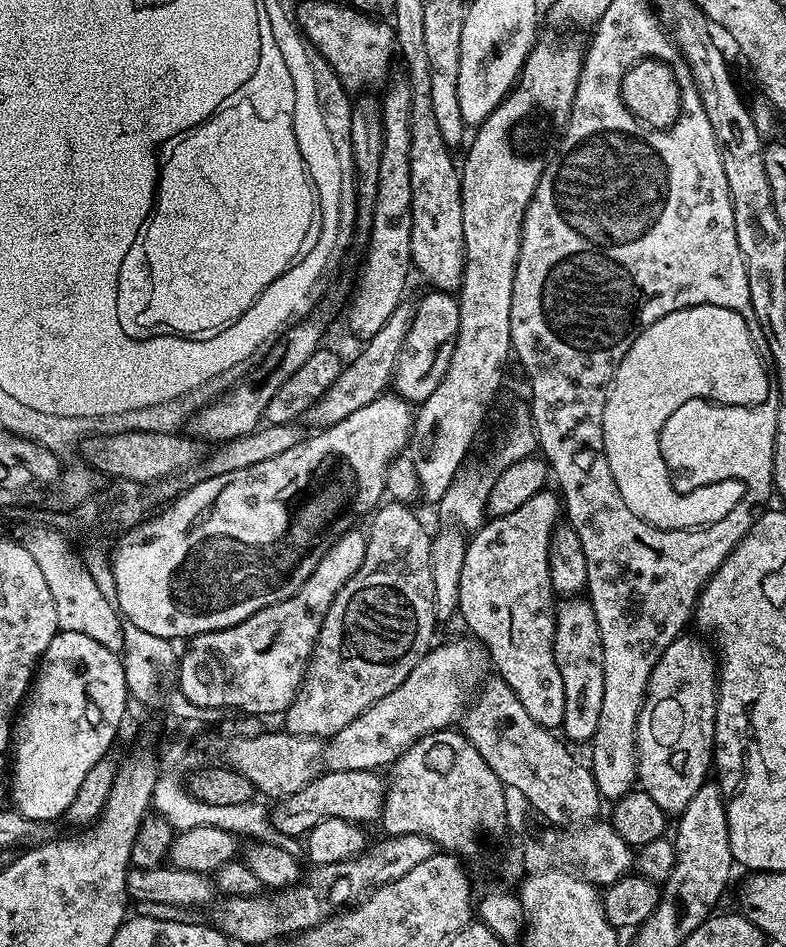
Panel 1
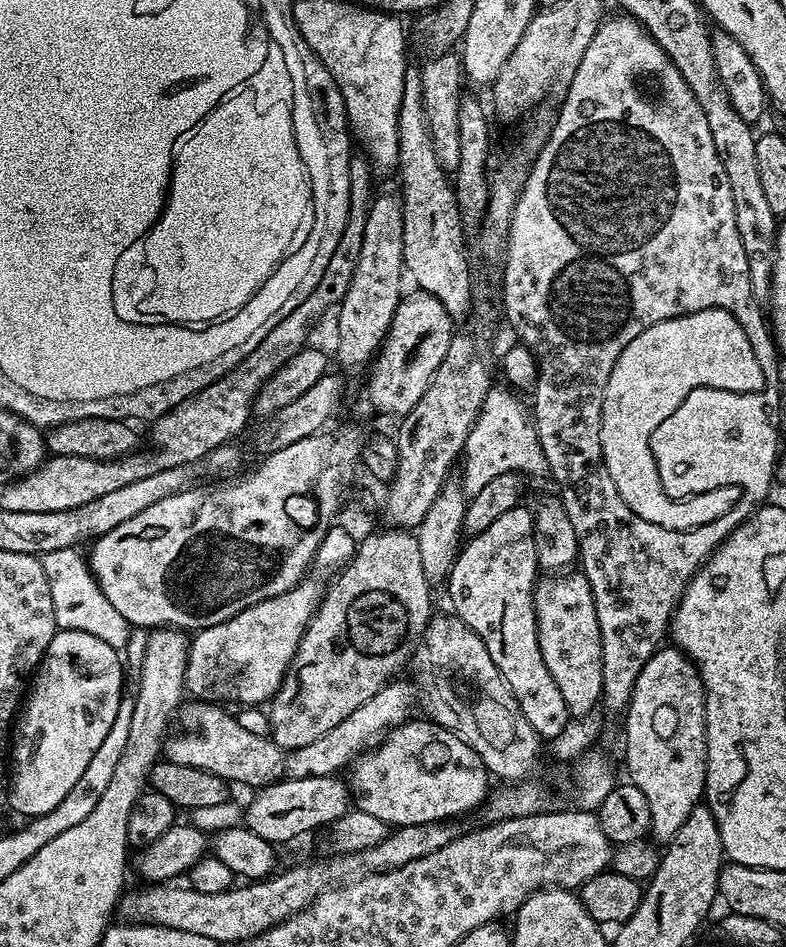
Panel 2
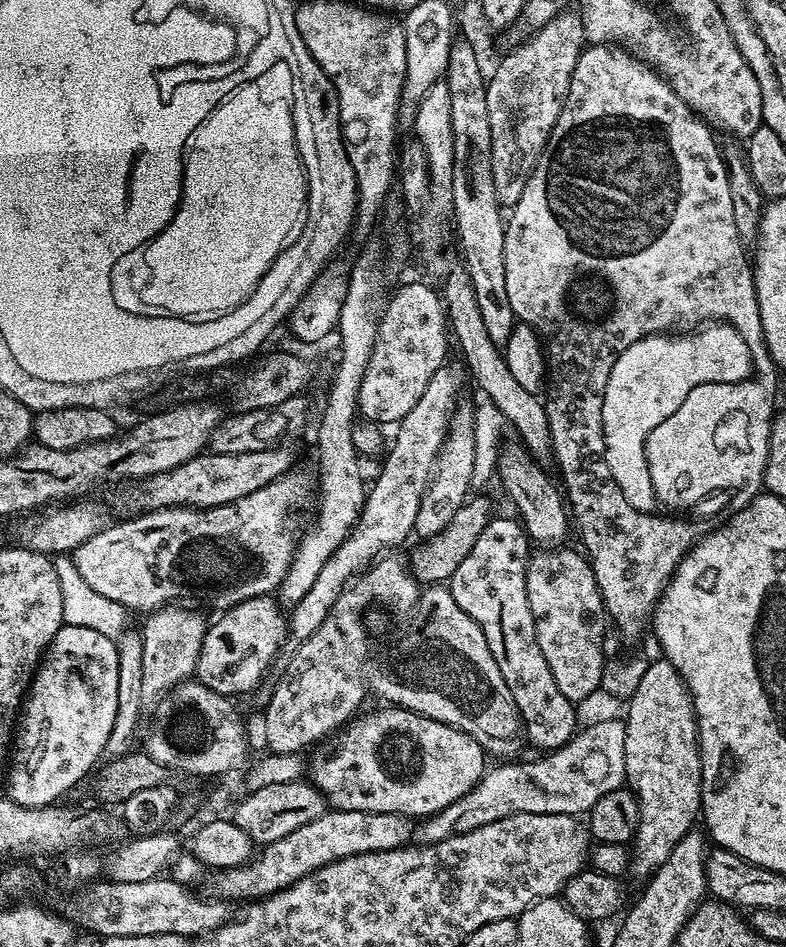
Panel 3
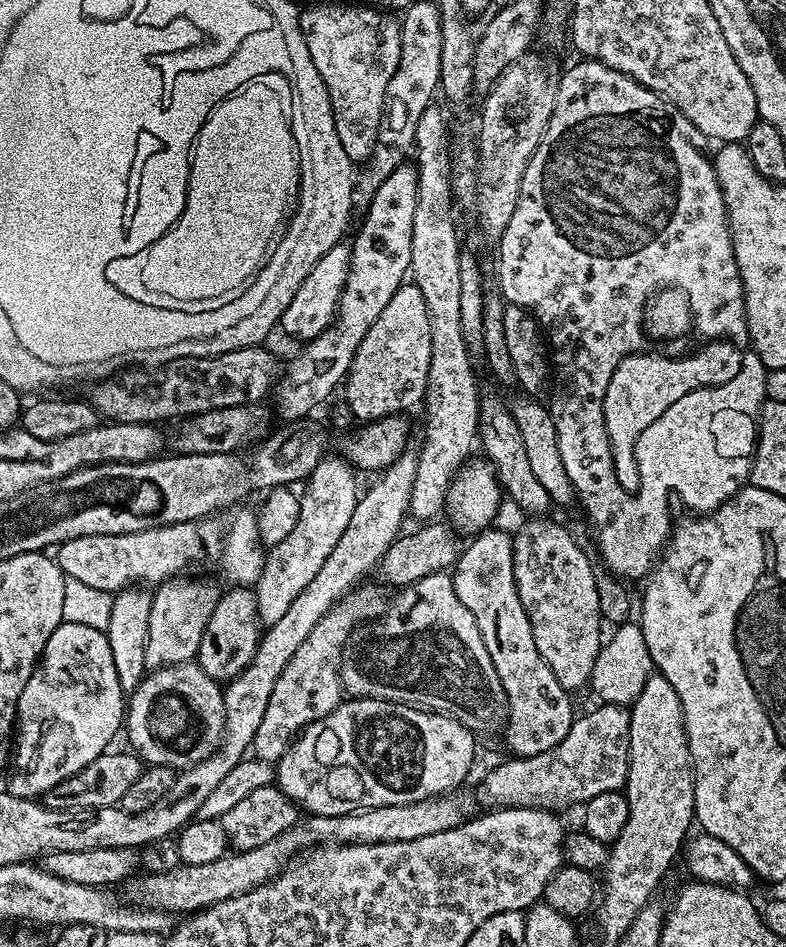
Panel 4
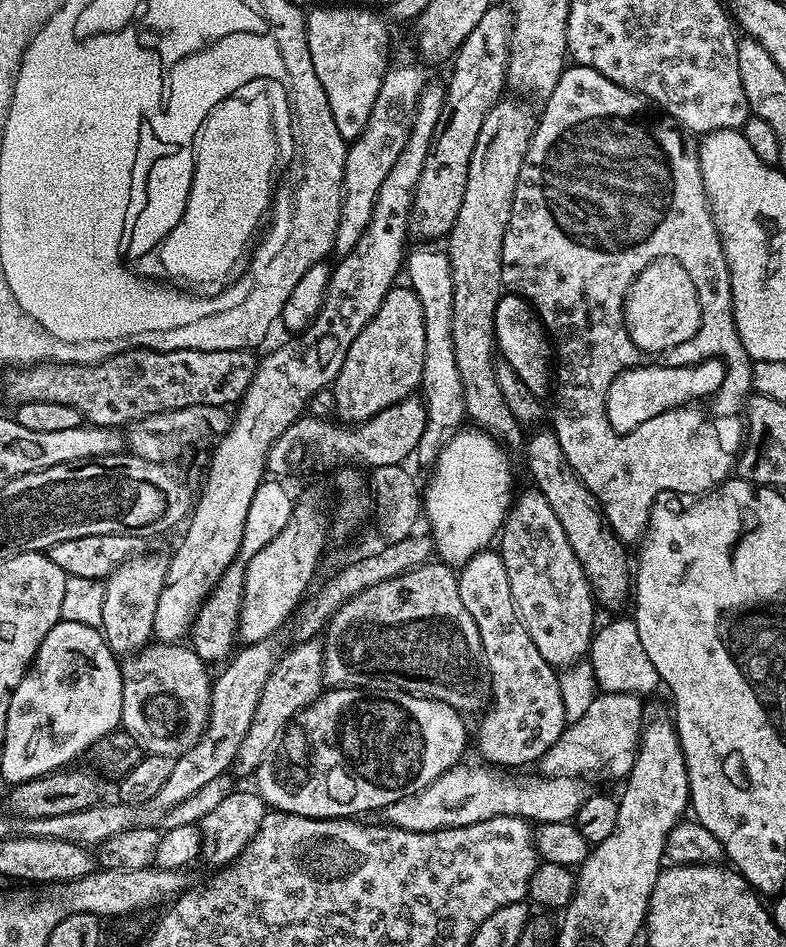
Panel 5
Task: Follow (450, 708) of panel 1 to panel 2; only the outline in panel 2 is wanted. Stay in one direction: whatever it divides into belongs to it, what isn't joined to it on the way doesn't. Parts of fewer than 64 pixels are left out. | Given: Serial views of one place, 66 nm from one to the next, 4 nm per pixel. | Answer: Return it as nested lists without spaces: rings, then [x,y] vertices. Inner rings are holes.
[[[398,678],[386,684],[382,690],[358,706],[353,714],[344,718],[338,726],[328,730],[322,738],[315,739],[307,746],[291,749],[285,755],[285,773],[290,778],[330,776],[339,773],[355,761],[357,756],[371,751],[388,734],[389,730],[407,721],[416,706],[416,690],[413,683]]]

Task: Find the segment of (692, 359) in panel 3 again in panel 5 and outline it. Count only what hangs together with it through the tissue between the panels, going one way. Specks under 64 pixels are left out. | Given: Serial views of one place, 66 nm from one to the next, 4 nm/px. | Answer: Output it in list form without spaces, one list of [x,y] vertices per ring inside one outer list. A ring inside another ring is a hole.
[[[701,360],[695,364],[684,364],[681,368],[669,368],[659,364],[645,364],[642,368],[627,368],[625,372],[619,372],[610,382],[608,387],[608,397],[604,410],[608,415],[608,422],[616,433],[627,434],[642,422],[652,419],[660,413],[661,408],[676,404],[679,400],[685,400],[689,397],[699,395],[704,392],[711,392],[716,385],[722,383],[724,376],[724,365],[709,363],[707,360]]]

